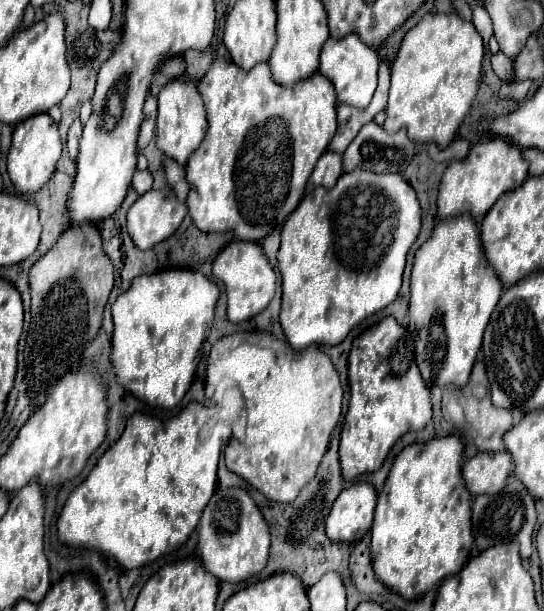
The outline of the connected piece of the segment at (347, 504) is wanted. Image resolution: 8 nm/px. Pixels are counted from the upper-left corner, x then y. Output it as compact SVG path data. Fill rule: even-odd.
M352 484L338 496L326 518L326 536L334 542L356 542L372 526L376 490L372 484Z

